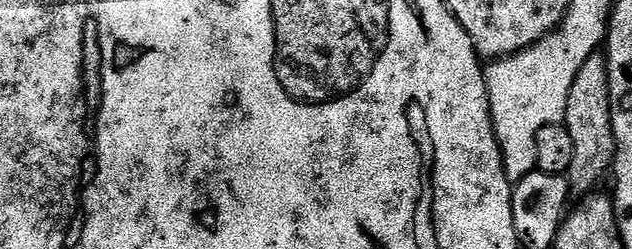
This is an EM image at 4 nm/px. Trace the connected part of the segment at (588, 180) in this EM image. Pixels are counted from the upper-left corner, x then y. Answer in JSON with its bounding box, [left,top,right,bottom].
[563,52,616,195]

